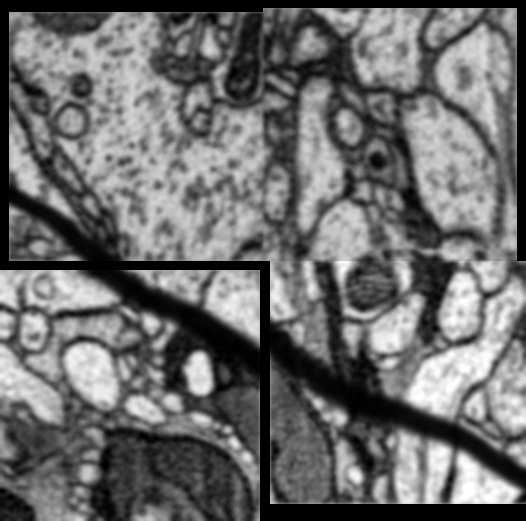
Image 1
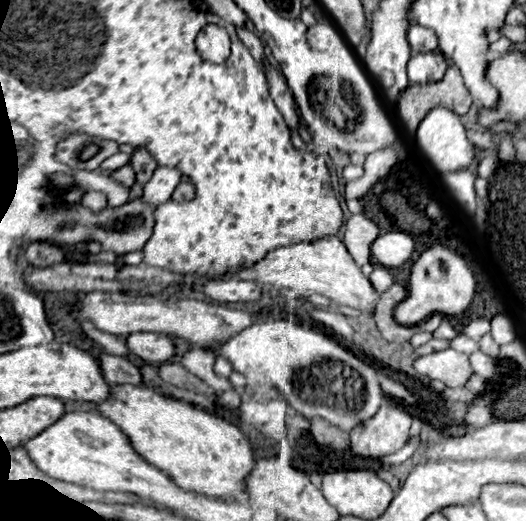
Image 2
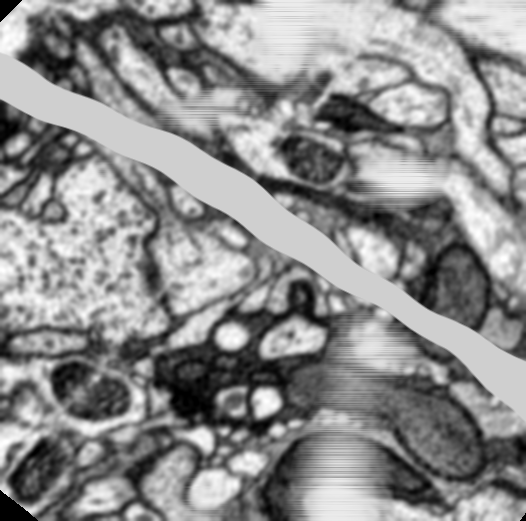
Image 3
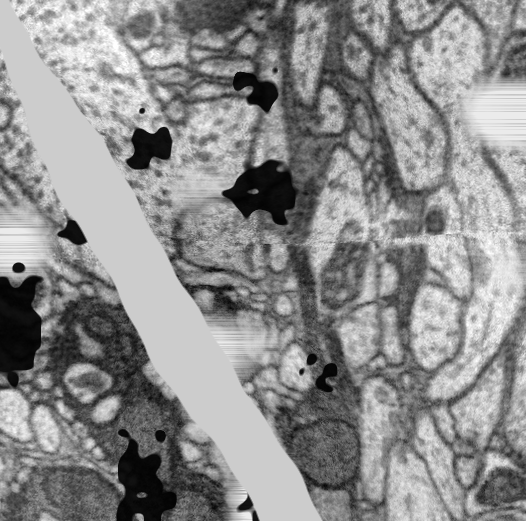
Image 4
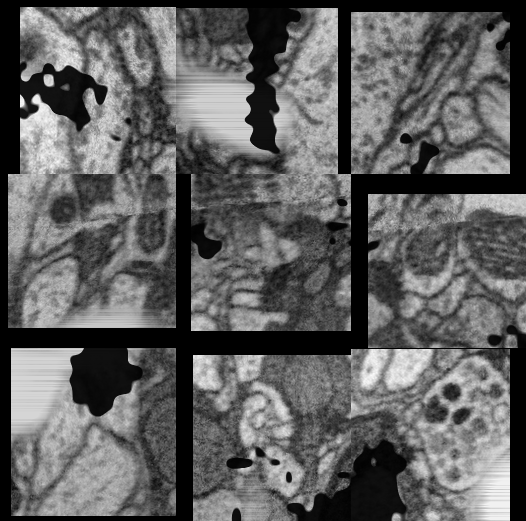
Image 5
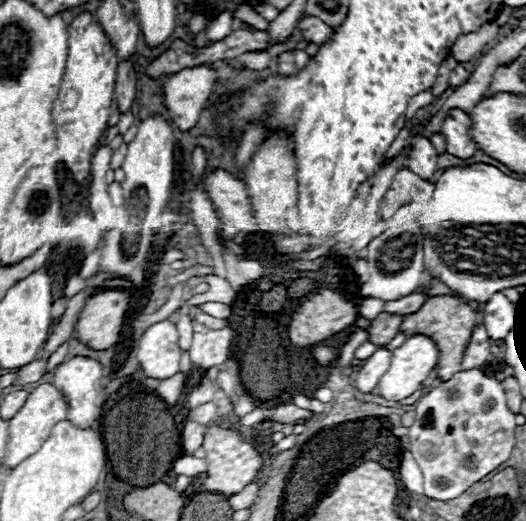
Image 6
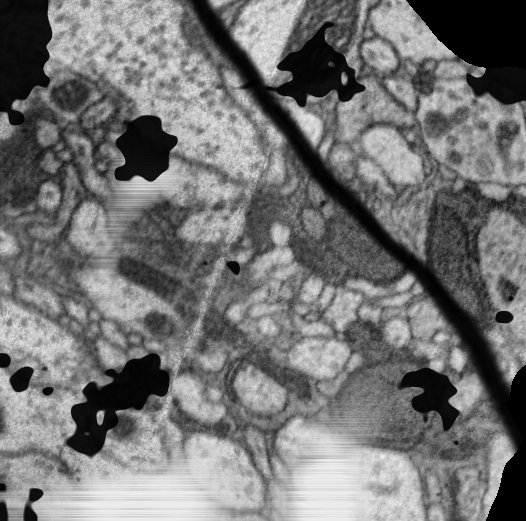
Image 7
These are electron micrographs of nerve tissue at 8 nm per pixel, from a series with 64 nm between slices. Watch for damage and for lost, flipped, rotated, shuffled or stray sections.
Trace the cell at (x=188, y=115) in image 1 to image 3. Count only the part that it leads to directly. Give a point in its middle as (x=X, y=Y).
(x=40, y=194)

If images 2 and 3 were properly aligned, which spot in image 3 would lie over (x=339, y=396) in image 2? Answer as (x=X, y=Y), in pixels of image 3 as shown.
(x=325, y=158)

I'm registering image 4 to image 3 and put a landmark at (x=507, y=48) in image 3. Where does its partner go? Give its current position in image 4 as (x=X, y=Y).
(x=520, y=379)

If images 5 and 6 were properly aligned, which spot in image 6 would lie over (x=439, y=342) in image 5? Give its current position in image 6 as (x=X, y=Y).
(x=401, y=338)

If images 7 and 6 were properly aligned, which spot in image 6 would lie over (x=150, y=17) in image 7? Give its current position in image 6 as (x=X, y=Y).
(x=417, y=65)

